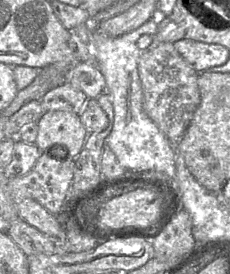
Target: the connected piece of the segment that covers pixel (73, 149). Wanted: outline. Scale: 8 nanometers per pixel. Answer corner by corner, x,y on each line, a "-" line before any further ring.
64,110
47,111
38,120
35,145
55,159
75,160
87,135
79,114

